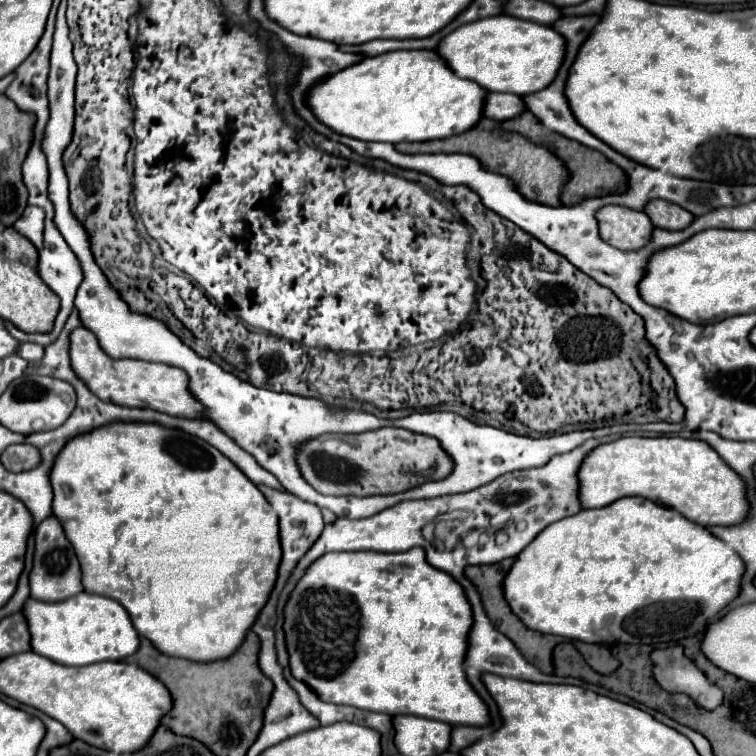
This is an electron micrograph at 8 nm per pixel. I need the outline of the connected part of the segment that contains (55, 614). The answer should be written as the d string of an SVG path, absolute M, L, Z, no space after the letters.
M81 592L73 600L55 604L29 598L23 606L23 614L27 616L33 652L63 666L87 666L105 660L117 662L133 656L139 648L139 636L127 610L105 596Z

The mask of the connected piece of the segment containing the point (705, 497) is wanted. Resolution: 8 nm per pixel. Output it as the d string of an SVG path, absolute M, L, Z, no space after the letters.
M619 438L595 448L579 470L583 508L603 508L625 496L649 498L673 508L701 526L735 526L747 520L747 488L719 454L699 440L687 438Z

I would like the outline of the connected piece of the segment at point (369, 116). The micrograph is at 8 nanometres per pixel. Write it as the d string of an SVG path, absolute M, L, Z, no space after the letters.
M403 50L387 52L383 56L365 58L339 74L323 80L309 94L313 114L339 134L365 142L425 142L463 134L471 130L483 116L483 96L487 90L473 80L459 78L435 50Z

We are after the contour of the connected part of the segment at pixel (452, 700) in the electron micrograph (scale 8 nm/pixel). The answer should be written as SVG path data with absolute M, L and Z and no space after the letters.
M411 548L399 554L377 554L377 552L331 552L325 554L313 564L307 574L301 578L297 588L291 592L291 598L285 606L285 636L287 636L287 650L289 650L289 664L291 672L297 680L303 680L321 700L331 704L347 704L361 710L383 712L389 716L397 714L411 714L431 720L441 720L451 726L487 726L491 724L489 708L481 700L481 696L471 688L467 674L463 672L463 652L467 652L467 632L471 630L471 604L467 604L467 596L461 584L447 572L433 568L425 560L423 548Z

